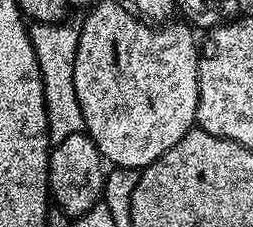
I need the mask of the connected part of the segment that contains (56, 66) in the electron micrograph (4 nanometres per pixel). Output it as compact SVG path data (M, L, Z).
M33 22L28 25L28 30L31 42L35 46L35 58L39 58L39 70L43 78L49 139L53 144L58 144L63 142L63 138L80 132L85 127L83 110L79 110L79 97L75 95L75 54L81 33L74 25L72 28L69 22L60 24Z

